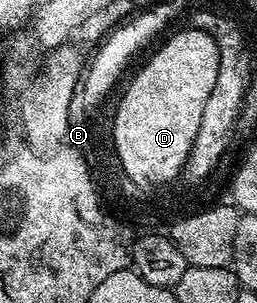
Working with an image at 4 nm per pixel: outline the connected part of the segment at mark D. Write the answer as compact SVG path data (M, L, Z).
M186 33L159 53L149 69L134 82L134 88L130 89L129 97L126 97L118 117L118 146L126 169L138 178L138 181L162 181L163 178L173 177L175 170L182 164L186 146L190 144L190 138L194 136L194 129L198 126L203 101L206 100L206 94L210 92L214 82L217 53L211 41L201 33Z

